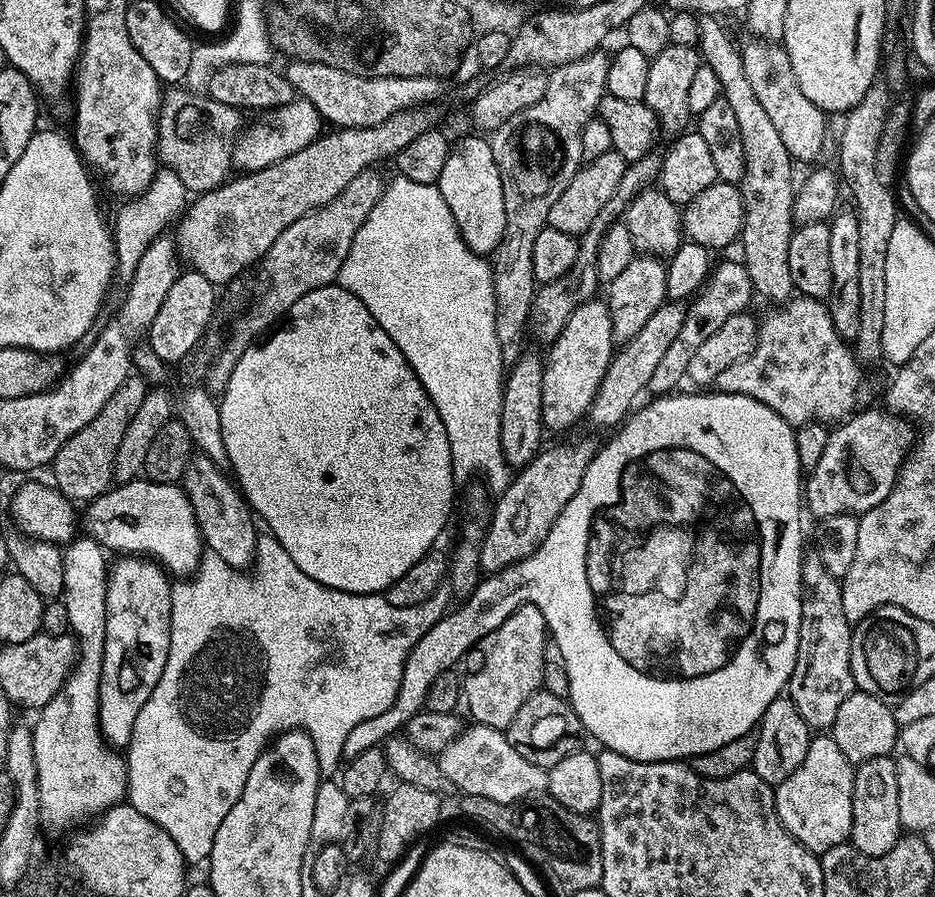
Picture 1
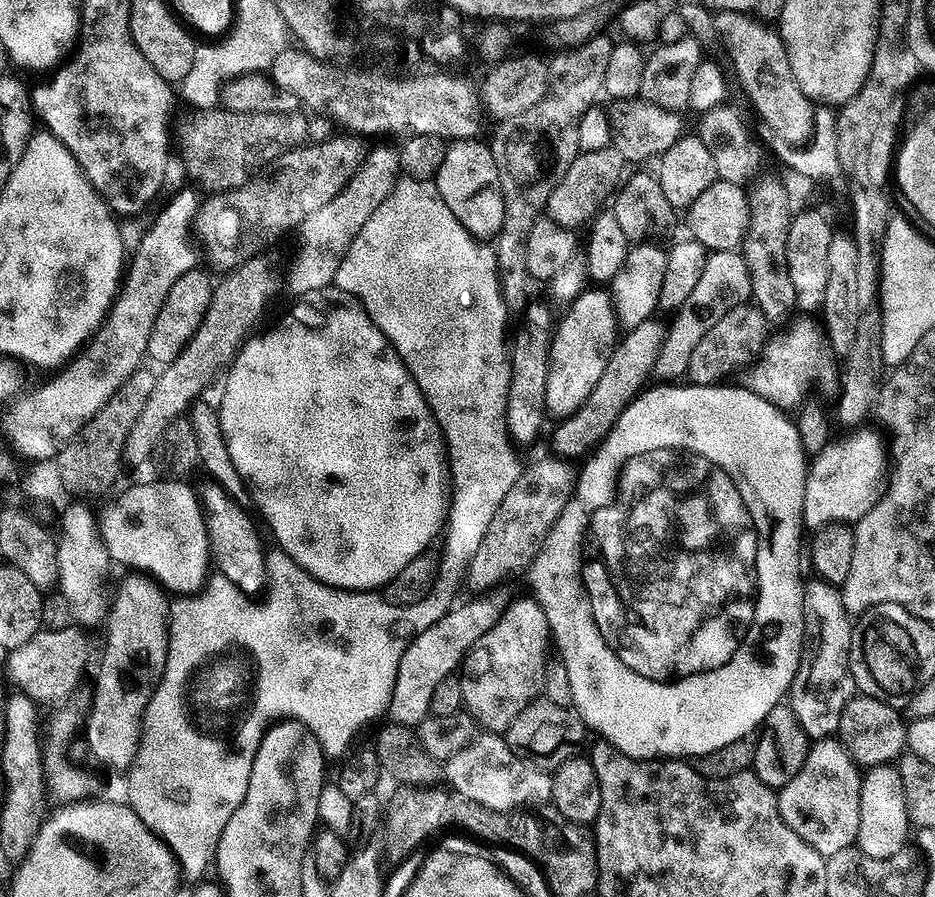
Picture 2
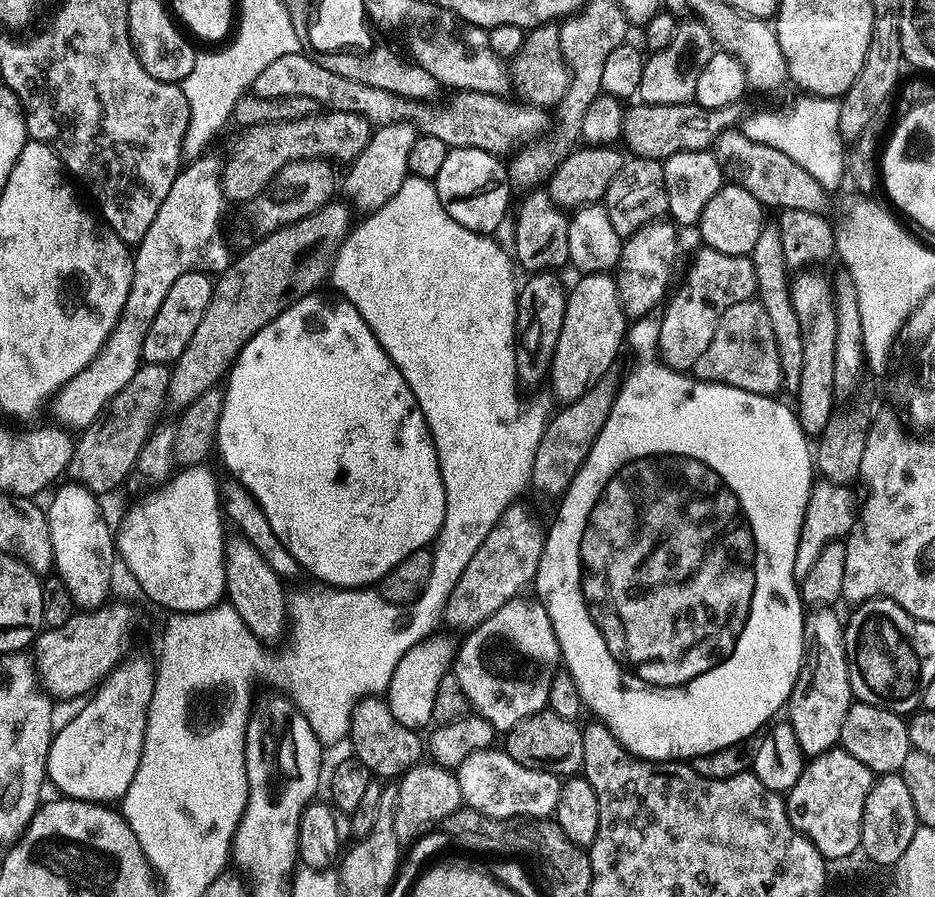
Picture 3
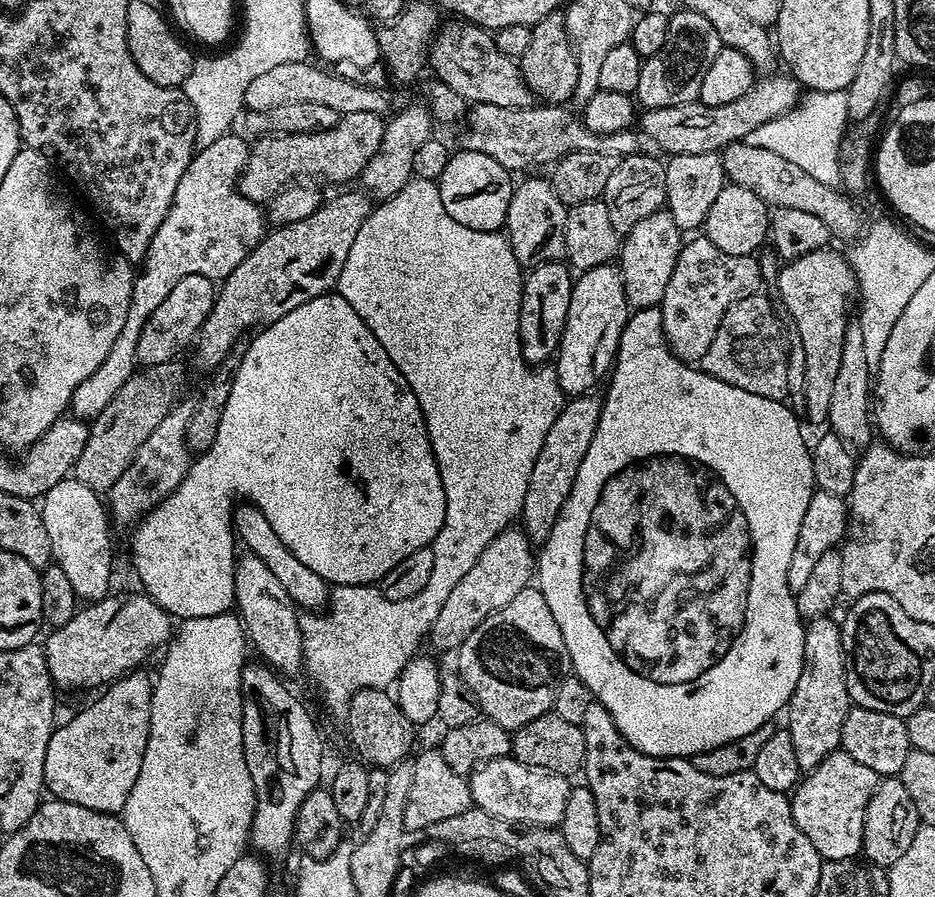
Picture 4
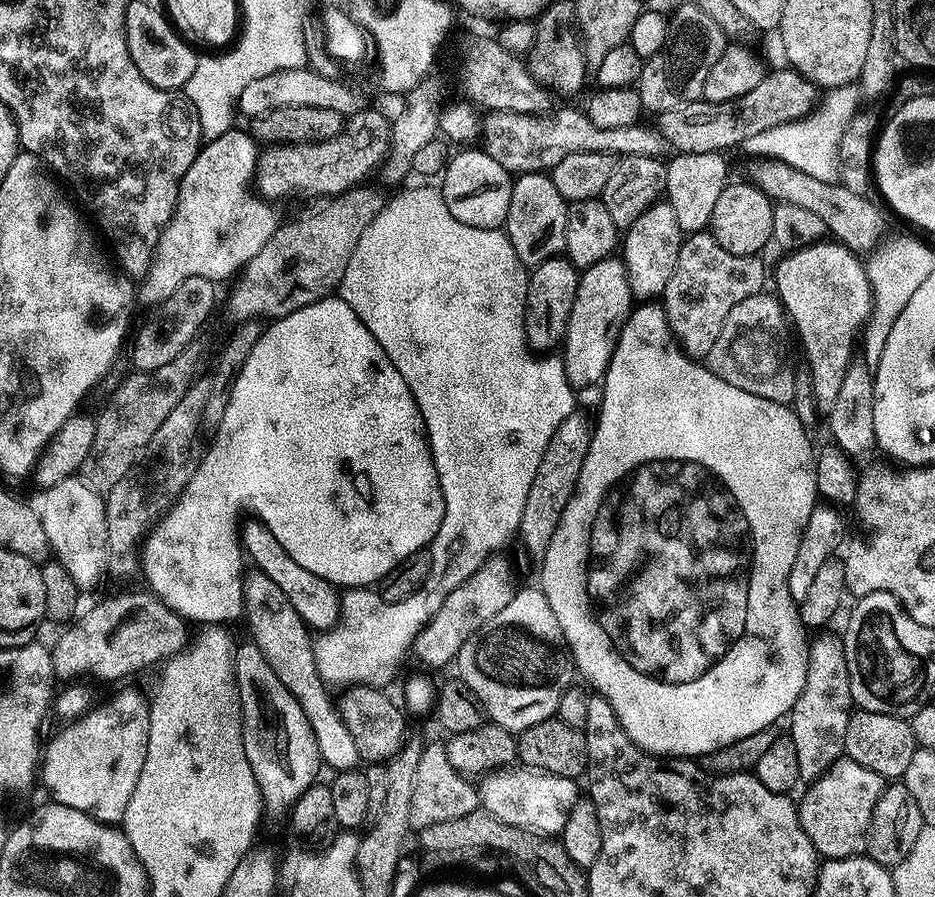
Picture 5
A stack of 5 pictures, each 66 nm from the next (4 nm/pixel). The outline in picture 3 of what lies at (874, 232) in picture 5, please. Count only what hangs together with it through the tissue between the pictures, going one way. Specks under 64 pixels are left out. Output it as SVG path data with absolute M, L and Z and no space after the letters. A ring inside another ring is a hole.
M735 127L725 129L714 145L714 155L718 166L724 172L725 181L742 186L758 198L765 209L783 210L810 210L811 212L823 213L824 196L826 190L794 158L782 154L782 150L774 150L774 146L756 144L742 130Z

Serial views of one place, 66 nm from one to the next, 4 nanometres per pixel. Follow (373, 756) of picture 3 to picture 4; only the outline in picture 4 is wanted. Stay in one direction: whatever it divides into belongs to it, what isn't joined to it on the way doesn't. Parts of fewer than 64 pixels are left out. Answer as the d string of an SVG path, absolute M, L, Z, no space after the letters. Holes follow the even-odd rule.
M364 688L352 695L348 712L344 717L355 755L365 764L385 770L403 763L410 750L412 738L410 726L400 712L395 697L385 689Z

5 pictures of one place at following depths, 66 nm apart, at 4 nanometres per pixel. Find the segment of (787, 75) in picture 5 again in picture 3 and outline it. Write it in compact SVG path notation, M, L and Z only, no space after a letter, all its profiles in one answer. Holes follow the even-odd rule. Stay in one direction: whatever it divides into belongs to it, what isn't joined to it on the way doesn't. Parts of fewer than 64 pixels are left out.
M636 102L633 108L629 107L625 111L622 144L632 156L661 162L667 160L669 156L686 150L703 152L711 149L721 133L733 127L741 119L742 111L740 110L742 110L740 104L731 104L725 108L704 108L695 102L690 104Z

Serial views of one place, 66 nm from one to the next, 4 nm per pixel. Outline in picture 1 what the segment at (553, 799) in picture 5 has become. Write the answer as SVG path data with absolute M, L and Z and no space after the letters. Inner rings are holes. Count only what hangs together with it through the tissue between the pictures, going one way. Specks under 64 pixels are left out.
M473 723L471 727L465 727L460 736L454 738L454 742L450 742L450 746L446 746L446 750L442 750L438 754L442 772L450 778L457 790L463 795L490 798L499 804L514 804L527 801L531 797L528 796L531 792L543 793L547 789L547 771L539 768L534 762L526 762L526 758L522 758L522 754L518 754L518 750L514 750L514 746L510 746L507 735L501 729L477 723Z

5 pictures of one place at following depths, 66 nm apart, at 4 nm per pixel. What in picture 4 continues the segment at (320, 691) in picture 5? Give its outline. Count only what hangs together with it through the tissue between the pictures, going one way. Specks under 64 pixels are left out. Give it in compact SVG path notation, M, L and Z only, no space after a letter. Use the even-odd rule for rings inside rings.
M247 550L241 553L236 556L236 567L232 569L230 581L235 611L243 623L251 647L255 651L257 648L273 669L279 670L285 677L292 676L299 668L301 671L305 667L304 635L300 629L298 609L292 603L290 594L286 594L282 582L274 578L274 573L267 568L266 562L262 562L262 558Z

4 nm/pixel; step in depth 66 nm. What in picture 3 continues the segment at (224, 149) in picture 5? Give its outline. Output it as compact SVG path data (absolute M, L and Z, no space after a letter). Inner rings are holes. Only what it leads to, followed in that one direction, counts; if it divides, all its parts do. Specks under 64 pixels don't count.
M205 154L199 160L193 160L187 166L181 167L179 174L174 178L174 186L170 186L170 194L166 194L166 202L162 202L154 222L150 222L150 230L135 245L132 258L132 281L130 282L130 294L126 294L126 306L122 306L122 314L110 330L110 334L104 340L104 345L98 350L98 354L78 374L74 374L59 390L54 393L50 401L52 416L57 425L65 429L83 430L89 428L98 418L98 414L134 378L134 374L140 368L144 355L142 354L142 342L146 342L146 333L158 315L158 309L166 298L170 286L174 286L177 278L182 274L196 269L203 269L209 274L219 274L228 267L230 255L224 245L224 236L220 233L220 215L224 212L226 199L221 188L221 161L216 161L212 154Z

